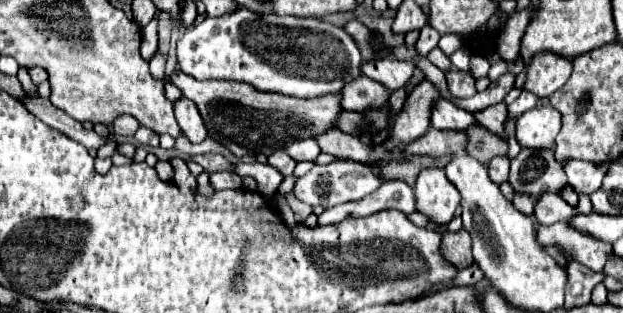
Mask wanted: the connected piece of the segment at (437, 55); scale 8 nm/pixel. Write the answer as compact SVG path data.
M438 47L428 53L428 59L442 71L448 71L450 69L448 56L446 56Z

